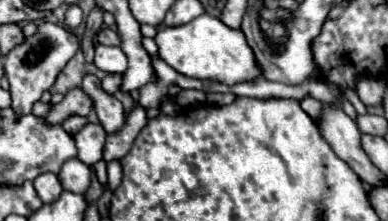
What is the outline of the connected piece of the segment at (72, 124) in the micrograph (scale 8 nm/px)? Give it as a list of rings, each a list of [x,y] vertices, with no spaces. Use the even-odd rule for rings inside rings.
[[[71,116],[71,118],[67,118],[61,126],[65,126],[65,130],[73,136],[73,134],[77,134],[83,126],[87,126],[89,124],[89,118],[85,118],[85,116]]]

